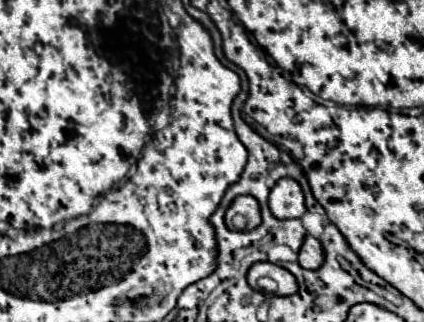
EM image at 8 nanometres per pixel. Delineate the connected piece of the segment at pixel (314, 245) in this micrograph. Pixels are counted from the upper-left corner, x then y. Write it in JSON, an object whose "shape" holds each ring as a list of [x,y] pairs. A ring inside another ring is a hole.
{"shape":[[[306,236],[300,252],[298,252],[298,262],[302,268],[306,270],[316,270],[324,264],[324,248],[322,248],[322,242],[314,236]]]}

